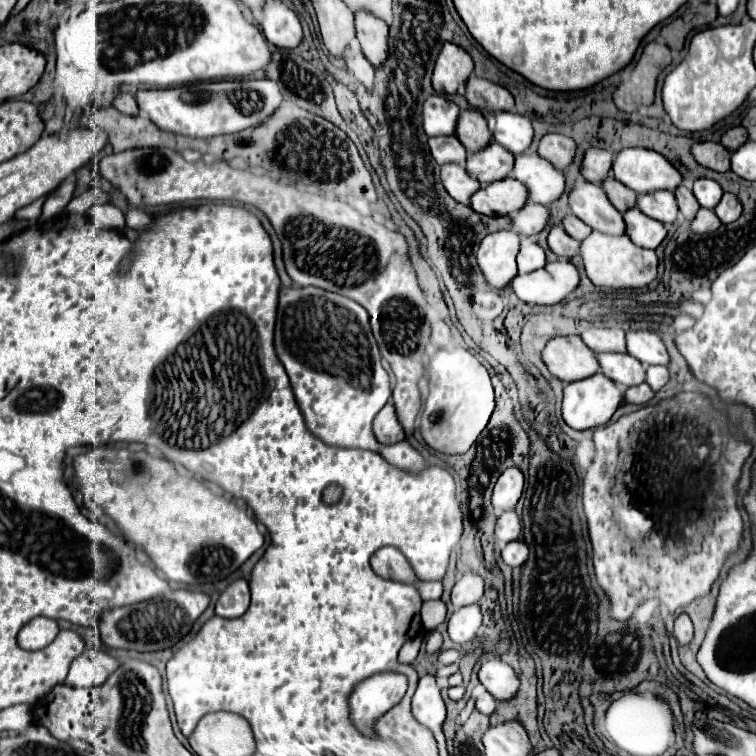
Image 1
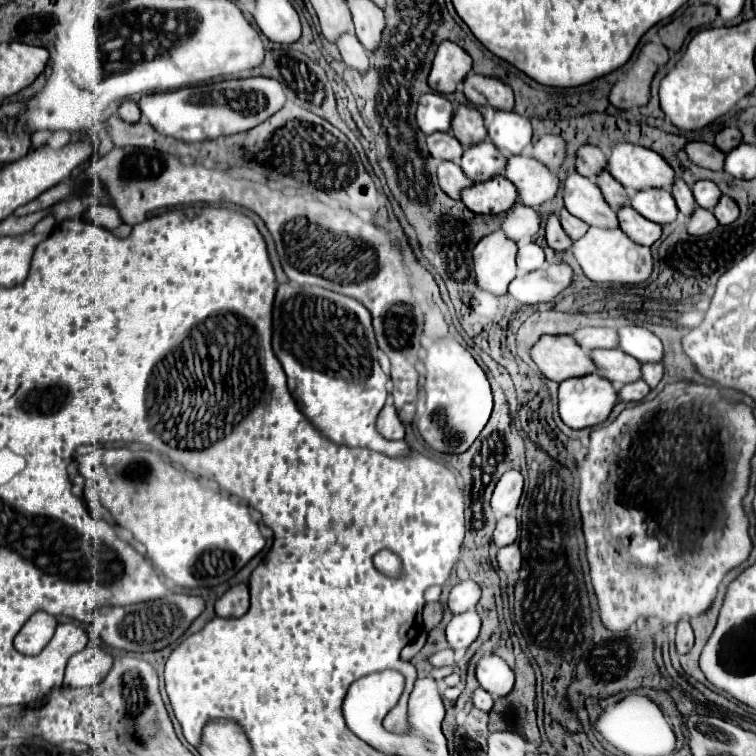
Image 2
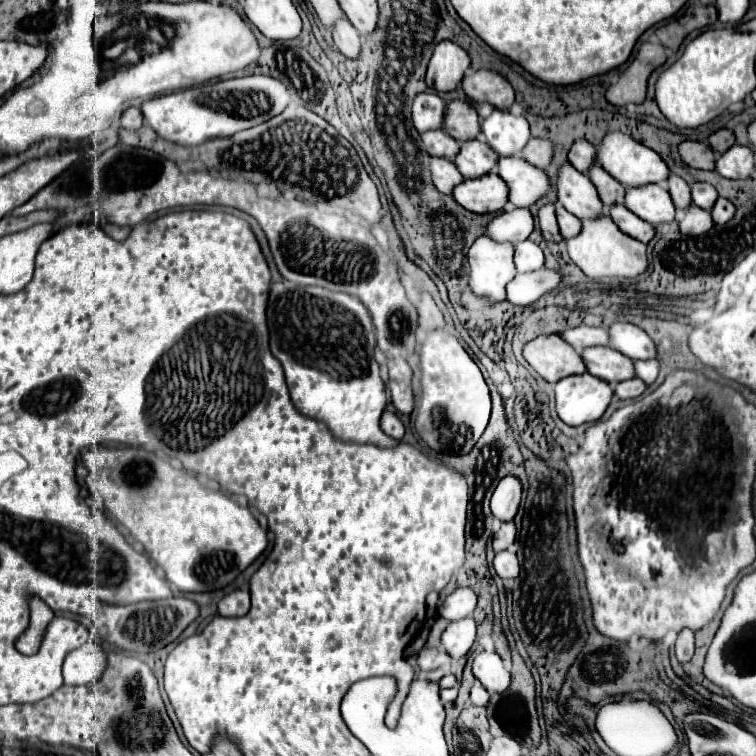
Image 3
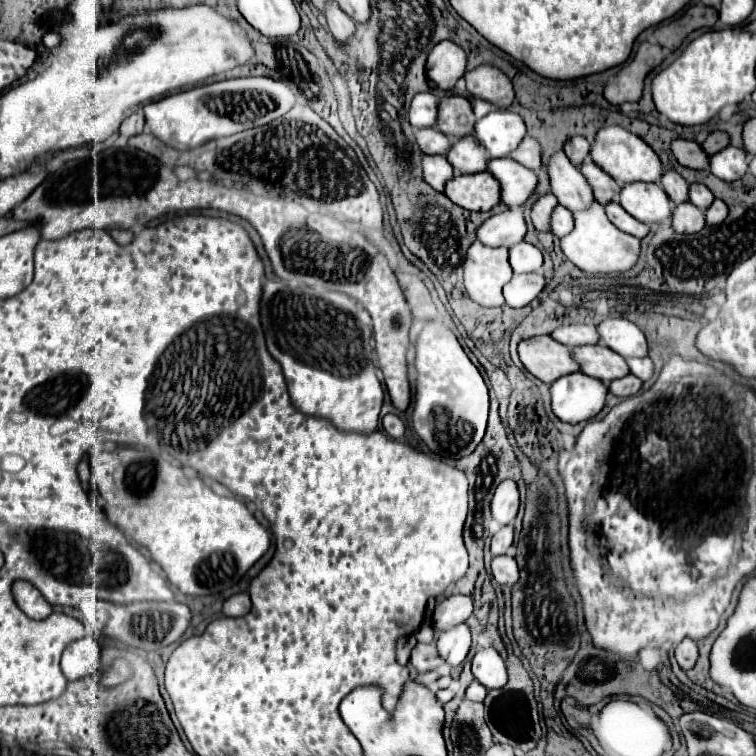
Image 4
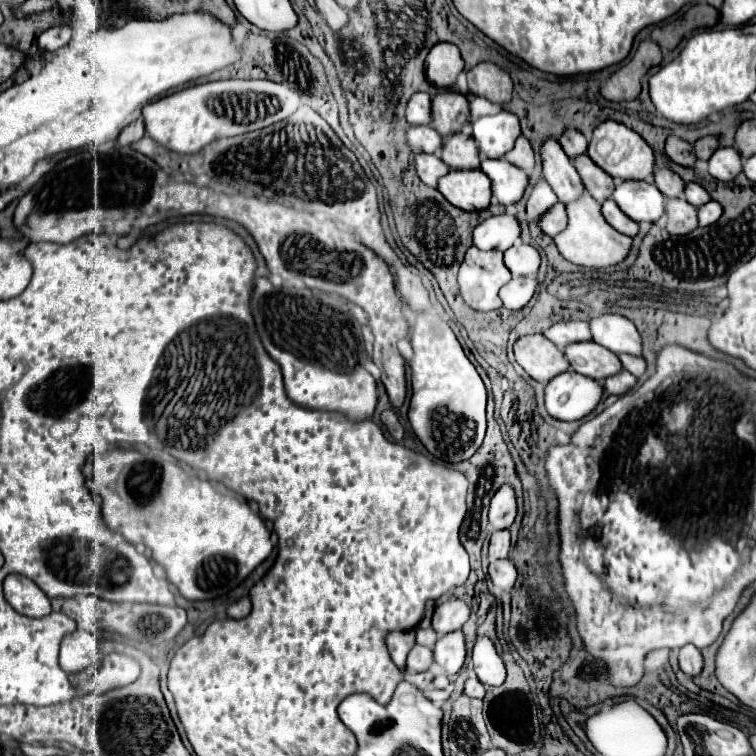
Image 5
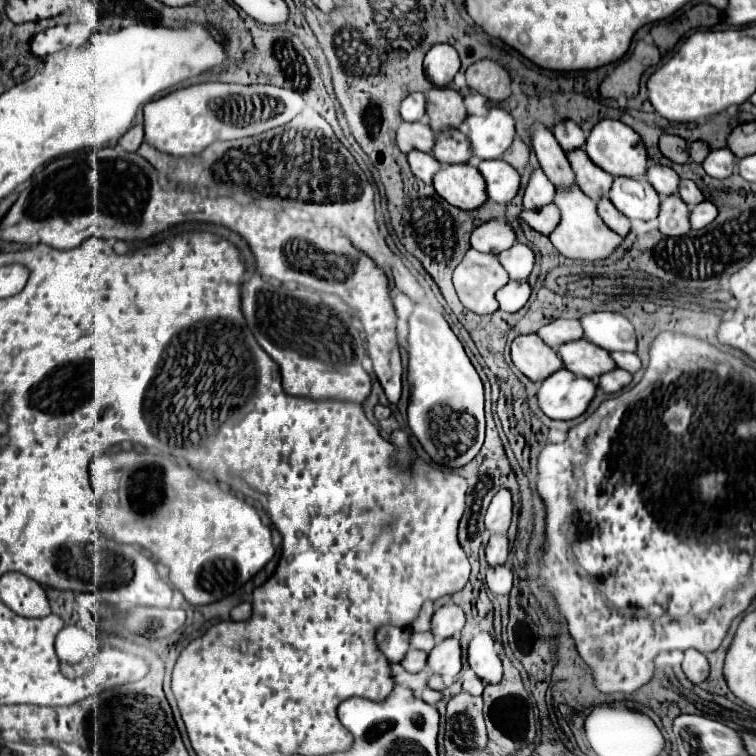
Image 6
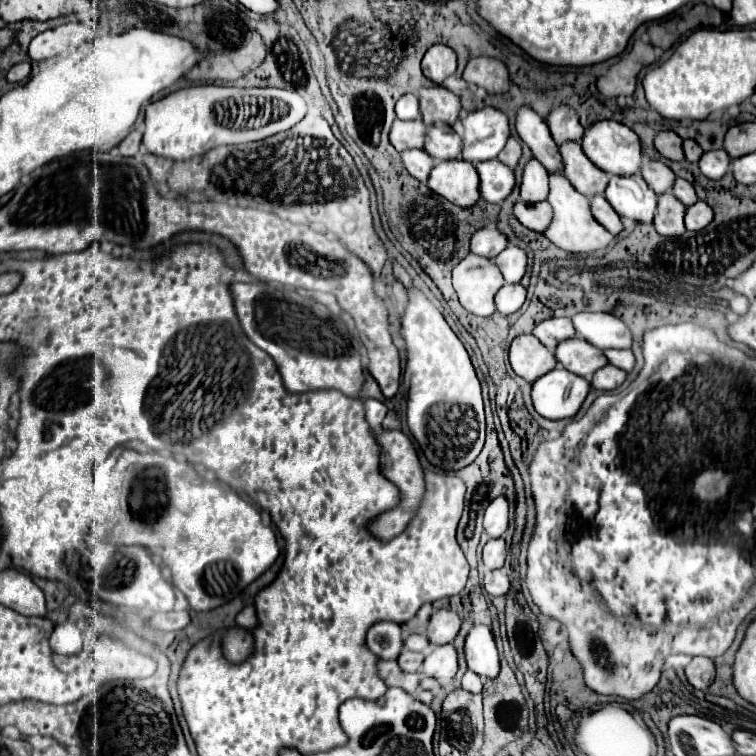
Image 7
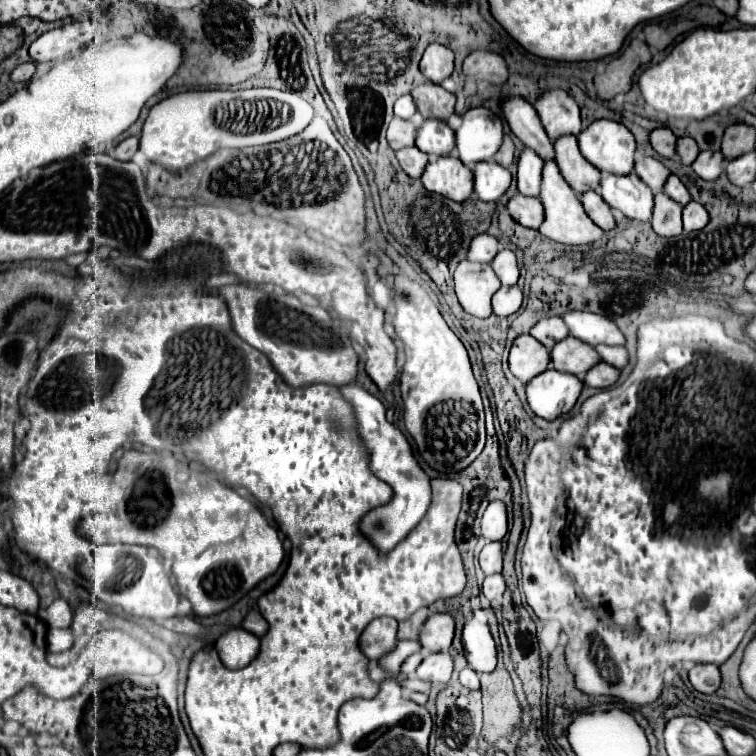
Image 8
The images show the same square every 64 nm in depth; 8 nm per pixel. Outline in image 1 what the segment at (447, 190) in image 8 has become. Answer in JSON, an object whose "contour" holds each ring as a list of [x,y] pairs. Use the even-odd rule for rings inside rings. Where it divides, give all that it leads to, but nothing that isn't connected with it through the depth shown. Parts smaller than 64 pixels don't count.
{"contour":[[[504,178],[486,184],[470,196],[470,208],[486,216],[494,214],[502,216],[516,212],[524,206],[524,202],[526,202],[526,188],[514,178]]]}

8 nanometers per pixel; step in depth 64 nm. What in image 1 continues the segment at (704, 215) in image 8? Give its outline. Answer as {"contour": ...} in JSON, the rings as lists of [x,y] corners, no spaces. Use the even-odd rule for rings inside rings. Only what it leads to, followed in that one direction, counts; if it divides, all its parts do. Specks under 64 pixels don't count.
{"contour":[[[724,194],[720,204],[714,208],[714,212],[716,212],[716,216],[720,218],[722,224],[730,224],[730,222],[738,220],[738,216],[742,212],[742,204],[740,204],[740,200],[736,196]]]}

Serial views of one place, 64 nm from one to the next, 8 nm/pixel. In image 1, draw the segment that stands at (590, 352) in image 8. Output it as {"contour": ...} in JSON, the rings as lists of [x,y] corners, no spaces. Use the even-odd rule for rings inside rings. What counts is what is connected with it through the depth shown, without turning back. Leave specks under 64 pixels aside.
{"contour":[[[606,352],[606,354],[598,354],[598,362],[600,362],[600,372],[620,386],[630,388],[644,382],[646,368],[630,354]]]}

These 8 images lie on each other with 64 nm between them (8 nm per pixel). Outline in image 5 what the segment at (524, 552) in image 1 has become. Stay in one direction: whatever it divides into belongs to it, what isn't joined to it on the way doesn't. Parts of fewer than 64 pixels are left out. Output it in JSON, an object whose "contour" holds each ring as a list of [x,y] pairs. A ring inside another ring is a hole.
{"contour":[[[504,560],[504,562],[498,562],[490,566],[490,576],[492,576],[492,584],[498,586],[500,590],[512,590],[514,586],[514,578],[516,578],[516,572],[514,572],[514,564],[510,560]]]}

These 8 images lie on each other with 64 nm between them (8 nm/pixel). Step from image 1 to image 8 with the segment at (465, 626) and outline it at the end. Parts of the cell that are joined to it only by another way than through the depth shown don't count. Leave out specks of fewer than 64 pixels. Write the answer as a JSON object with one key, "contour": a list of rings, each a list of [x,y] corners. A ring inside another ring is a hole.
{"contour":[[[428,654],[416,670],[420,680],[444,686],[452,676],[452,658],[448,654]]]}

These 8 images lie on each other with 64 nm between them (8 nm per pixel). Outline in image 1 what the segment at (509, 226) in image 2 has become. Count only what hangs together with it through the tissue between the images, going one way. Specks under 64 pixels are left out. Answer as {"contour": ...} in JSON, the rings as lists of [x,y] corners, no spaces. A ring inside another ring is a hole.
{"contour":[[[526,202],[524,208],[520,208],[516,214],[512,214],[510,224],[520,236],[532,236],[532,234],[538,234],[548,224],[548,220],[550,220],[550,216],[548,216],[546,206]]]}

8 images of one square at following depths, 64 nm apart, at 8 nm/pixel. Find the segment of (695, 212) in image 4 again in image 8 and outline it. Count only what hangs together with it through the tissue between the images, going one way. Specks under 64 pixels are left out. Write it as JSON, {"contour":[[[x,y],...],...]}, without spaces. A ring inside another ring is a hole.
{"contour":[[[664,192],[654,196],[652,228],[662,238],[672,238],[682,234],[682,206],[668,198]]]}

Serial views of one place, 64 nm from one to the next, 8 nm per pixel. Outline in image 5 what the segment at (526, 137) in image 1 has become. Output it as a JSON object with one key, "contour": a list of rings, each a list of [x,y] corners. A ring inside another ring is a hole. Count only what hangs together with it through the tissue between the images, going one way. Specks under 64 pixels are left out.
{"contour":[[[500,110],[494,116],[472,120],[472,130],[482,156],[502,158],[508,150],[512,150],[514,140],[520,136],[520,122],[512,112]]]}

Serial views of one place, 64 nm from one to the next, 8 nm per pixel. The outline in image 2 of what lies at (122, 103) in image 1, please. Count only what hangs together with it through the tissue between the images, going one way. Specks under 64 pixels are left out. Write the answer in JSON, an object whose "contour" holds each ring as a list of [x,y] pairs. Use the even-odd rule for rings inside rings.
{"contour":[[[124,102],[122,106],[120,106],[120,112],[118,112],[118,116],[124,120],[124,122],[128,122],[128,124],[136,124],[136,122],[140,122],[140,108],[138,108],[138,104],[136,102]]]}

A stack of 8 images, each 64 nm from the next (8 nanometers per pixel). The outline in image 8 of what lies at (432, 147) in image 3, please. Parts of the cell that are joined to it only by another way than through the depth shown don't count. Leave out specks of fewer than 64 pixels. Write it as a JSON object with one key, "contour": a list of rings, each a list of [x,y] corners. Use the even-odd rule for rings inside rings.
{"contour":[[[392,118],[388,132],[386,132],[388,144],[394,150],[400,150],[404,146],[414,146],[414,138],[416,138],[416,126],[408,120],[400,120],[400,118]]]}

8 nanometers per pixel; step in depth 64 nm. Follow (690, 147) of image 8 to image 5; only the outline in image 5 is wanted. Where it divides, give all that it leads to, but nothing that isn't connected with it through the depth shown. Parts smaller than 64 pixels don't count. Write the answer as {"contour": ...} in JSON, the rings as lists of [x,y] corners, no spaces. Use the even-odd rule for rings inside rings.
{"contour":[[[706,136],[694,142],[694,154],[698,160],[708,160],[716,148],[718,148],[718,140],[714,136]]]}

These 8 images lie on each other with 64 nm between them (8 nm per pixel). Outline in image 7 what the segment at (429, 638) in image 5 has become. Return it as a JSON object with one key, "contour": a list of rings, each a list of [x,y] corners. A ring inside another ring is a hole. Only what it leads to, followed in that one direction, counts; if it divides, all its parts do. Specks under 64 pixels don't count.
{"contour":[[[412,634],[412,636],[406,636],[406,638],[404,638],[404,648],[406,648],[406,650],[428,652],[428,650],[430,650],[430,644],[424,640],[424,636],[422,636],[422,634],[420,634],[420,636]]]}

